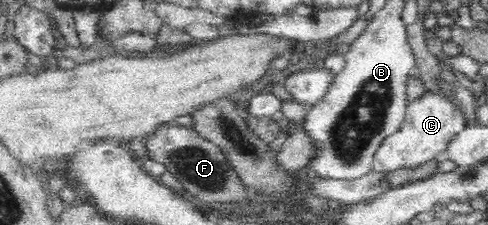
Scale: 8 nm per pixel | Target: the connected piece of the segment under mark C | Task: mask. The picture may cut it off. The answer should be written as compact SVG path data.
M451 85L451 87L455 92L453 99L452 97L448 97L448 95L444 94L441 90L427 90L420 99L416 99L416 101L412 101L412 103L408 105L406 119L404 119L404 124L400 127L400 131L394 133L391 137L386 137L386 140L375 153L373 159L374 171L378 173L380 173L380 171L393 172L402 169L402 167L418 167L418 165L422 165L422 163L432 161L444 155L446 148L450 145L450 141L468 126L465 113L460 103L456 104L456 87L460 87L460 85Z

